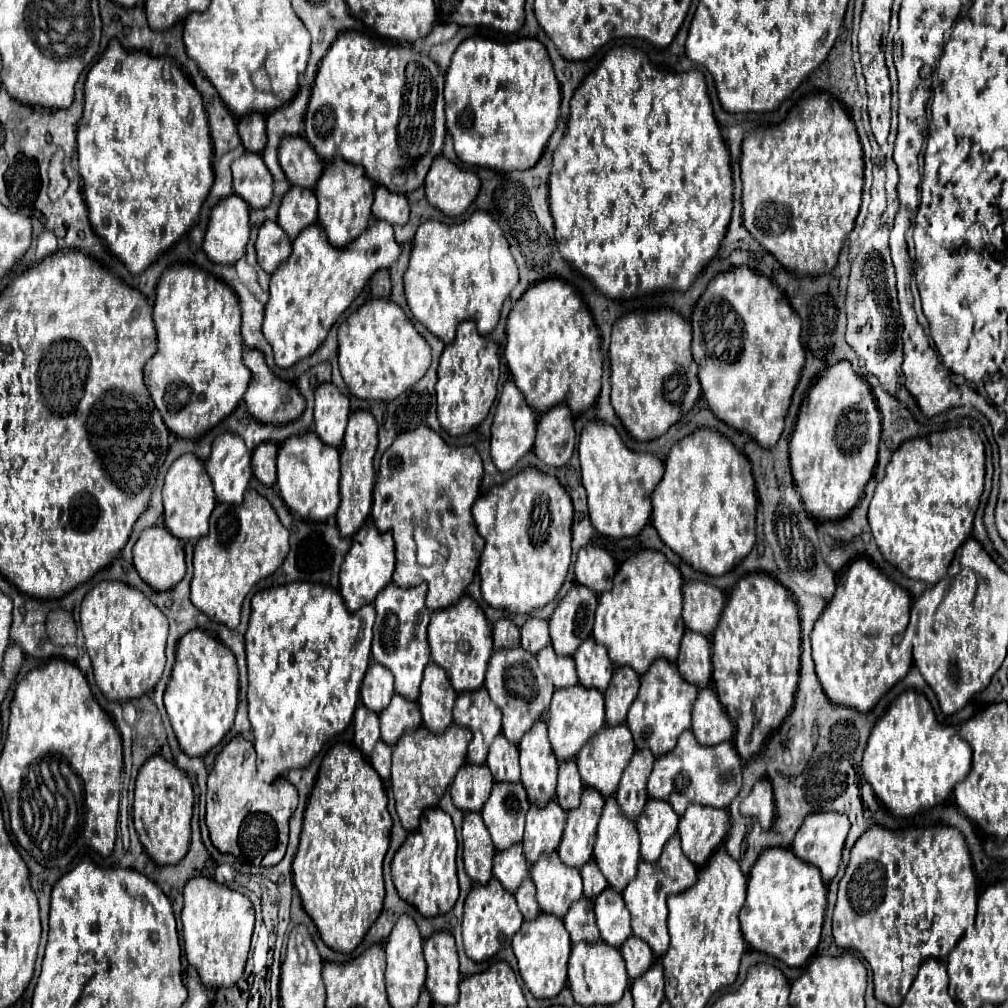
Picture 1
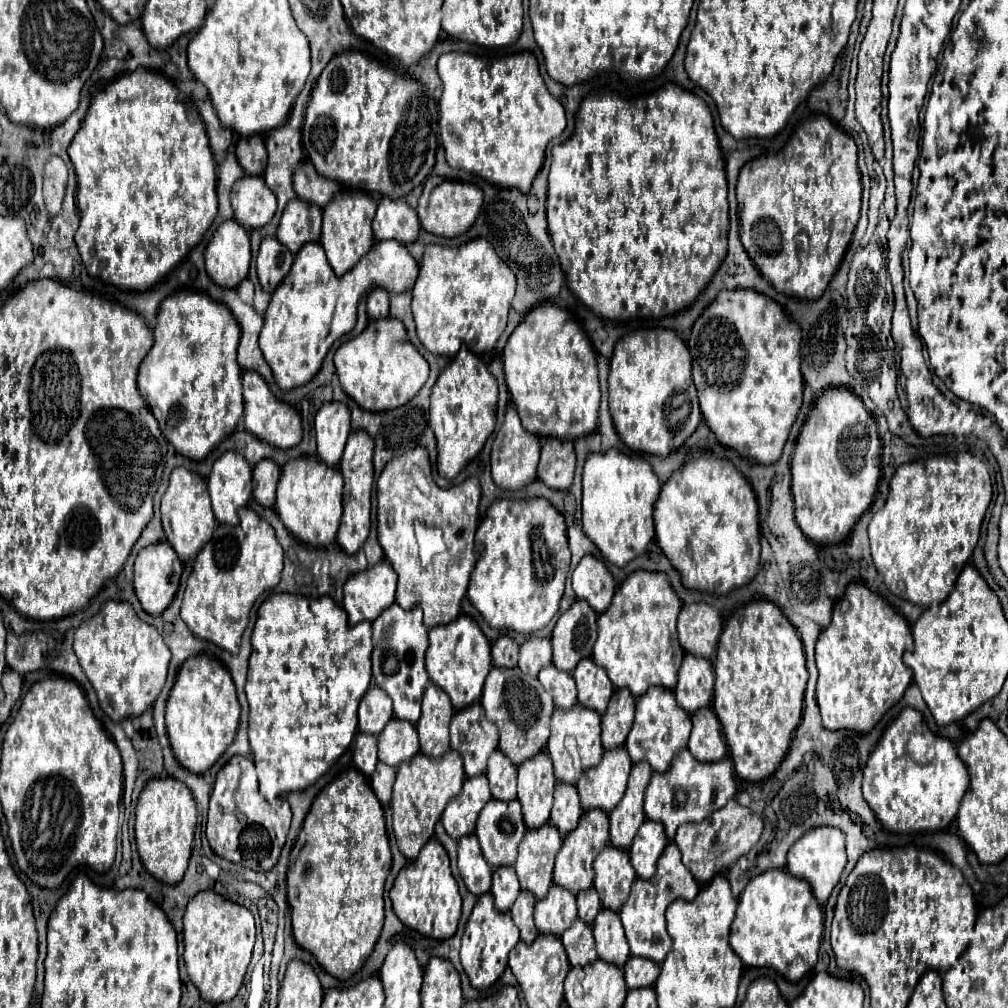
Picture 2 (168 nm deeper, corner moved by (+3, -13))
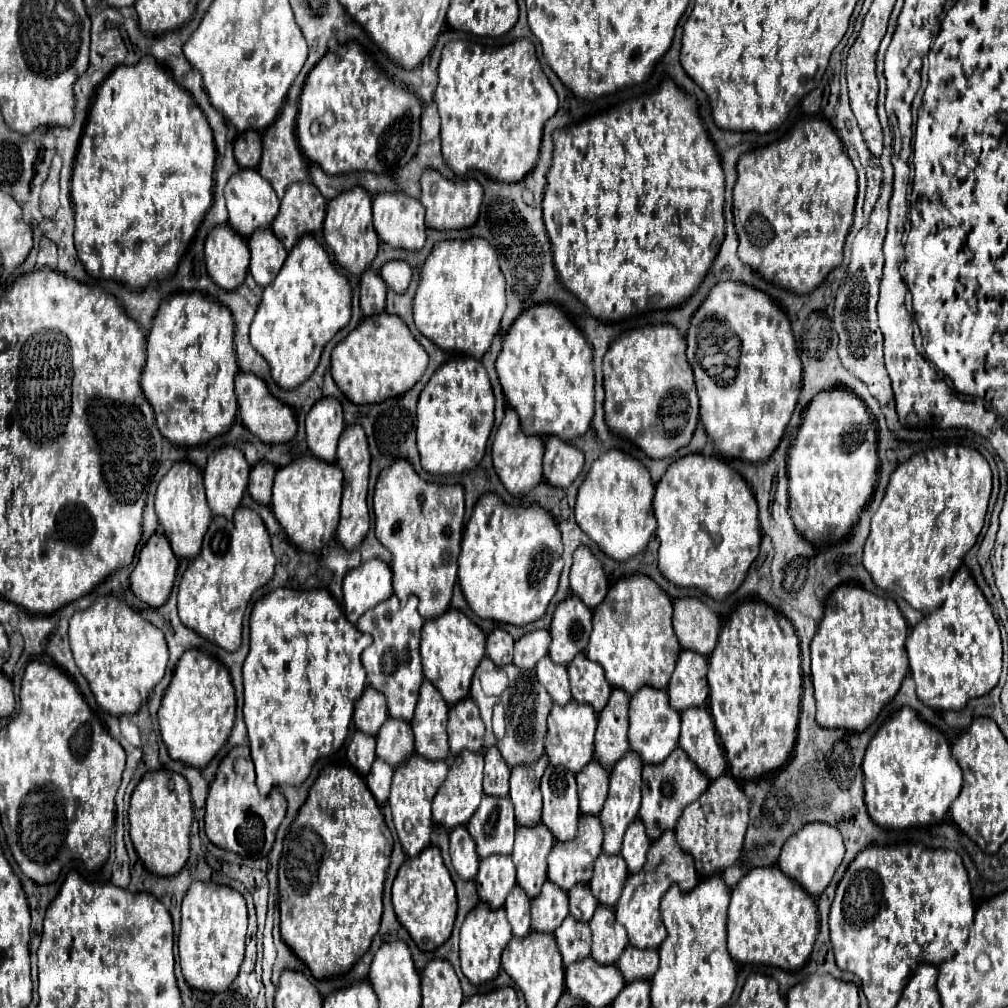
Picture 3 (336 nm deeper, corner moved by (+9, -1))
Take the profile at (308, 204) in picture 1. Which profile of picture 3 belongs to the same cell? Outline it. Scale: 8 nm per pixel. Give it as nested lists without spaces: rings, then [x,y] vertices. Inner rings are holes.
[[[293,183],[281,199],[279,215],[271,229],[285,249],[293,249],[303,235],[317,235],[323,229],[325,197],[313,183]]]

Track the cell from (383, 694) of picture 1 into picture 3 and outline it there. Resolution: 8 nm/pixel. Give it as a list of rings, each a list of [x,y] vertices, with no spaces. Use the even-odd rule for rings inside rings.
[[[367,687],[361,699],[355,703],[355,717],[353,717],[355,727],[375,737],[387,719],[389,715],[387,715],[385,697],[377,689]]]

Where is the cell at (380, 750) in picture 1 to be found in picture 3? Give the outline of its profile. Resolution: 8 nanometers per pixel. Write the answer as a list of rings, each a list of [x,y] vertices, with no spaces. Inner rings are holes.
[[[375,759],[375,763],[373,763],[369,775],[365,777],[365,781],[367,781],[367,787],[371,789],[377,803],[387,801],[389,787],[391,787],[391,777],[393,777],[393,767],[389,767],[381,759]]]

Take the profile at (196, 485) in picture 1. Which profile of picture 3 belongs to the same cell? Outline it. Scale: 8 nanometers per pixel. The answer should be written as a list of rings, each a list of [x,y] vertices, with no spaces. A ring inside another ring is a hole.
[[[179,461],[175,463],[169,473],[159,481],[157,493],[155,493],[155,509],[159,515],[159,523],[165,531],[165,537],[169,539],[173,553],[177,557],[193,559],[201,553],[201,543],[207,533],[209,521],[213,519],[211,509],[205,499],[205,487],[201,479],[201,469],[193,463]]]

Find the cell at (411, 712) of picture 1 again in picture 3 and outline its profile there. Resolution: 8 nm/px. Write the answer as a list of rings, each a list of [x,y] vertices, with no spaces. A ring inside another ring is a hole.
[[[387,719],[377,733],[377,757],[397,767],[405,763],[413,755],[413,731],[409,723],[401,723],[397,719]]]

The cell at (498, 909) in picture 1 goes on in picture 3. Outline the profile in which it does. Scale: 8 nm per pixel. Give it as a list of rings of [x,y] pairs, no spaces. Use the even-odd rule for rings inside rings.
[[[479,903],[463,921],[461,927],[461,971],[473,983],[481,985],[499,975],[501,953],[505,945],[511,941],[511,925],[505,917],[505,909],[493,911],[487,903]]]

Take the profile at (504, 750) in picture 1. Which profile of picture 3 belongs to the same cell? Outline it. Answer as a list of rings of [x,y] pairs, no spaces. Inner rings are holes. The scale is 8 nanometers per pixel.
[[[497,747],[487,749],[485,753],[485,771],[483,771],[483,791],[491,797],[507,797],[509,793],[509,767],[503,761]]]

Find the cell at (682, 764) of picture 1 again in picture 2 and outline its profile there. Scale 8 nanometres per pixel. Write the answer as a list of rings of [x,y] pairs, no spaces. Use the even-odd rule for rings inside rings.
[[[687,749],[679,751],[665,773],[653,773],[649,787],[645,791],[645,815],[651,821],[665,825],[669,839],[673,841],[679,825],[687,821],[699,821],[711,817],[715,811],[723,809],[729,799],[737,793],[737,779],[733,773],[733,763],[729,757],[717,763],[697,761]]]

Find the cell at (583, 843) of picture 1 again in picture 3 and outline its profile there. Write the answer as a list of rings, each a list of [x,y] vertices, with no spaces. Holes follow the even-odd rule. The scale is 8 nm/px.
[[[581,817],[577,839],[569,843],[555,843],[549,853],[549,881],[569,891],[577,883],[589,883],[595,859],[601,855],[603,827],[599,817]]]

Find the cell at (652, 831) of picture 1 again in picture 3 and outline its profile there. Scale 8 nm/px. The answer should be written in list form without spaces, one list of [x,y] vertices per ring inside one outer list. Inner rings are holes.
[[[639,819],[633,821],[625,831],[623,849],[621,849],[621,857],[627,861],[629,873],[641,871],[641,867],[645,865],[645,853],[649,847],[651,847],[651,841],[645,833],[645,825]]]

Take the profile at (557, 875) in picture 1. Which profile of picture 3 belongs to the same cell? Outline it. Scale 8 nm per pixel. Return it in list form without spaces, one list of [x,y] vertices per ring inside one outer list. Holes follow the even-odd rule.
[[[545,881],[541,893],[531,901],[531,929],[539,933],[553,933],[567,915],[567,893]]]

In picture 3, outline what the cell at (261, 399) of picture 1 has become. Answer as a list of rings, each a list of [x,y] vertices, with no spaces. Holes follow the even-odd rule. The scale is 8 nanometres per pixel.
[[[237,373],[235,377],[235,391],[237,391],[237,399],[239,399],[239,415],[241,421],[245,423],[245,427],[257,435],[261,441],[265,443],[289,443],[295,433],[297,433],[297,419],[295,413],[289,405],[281,403],[279,399],[275,399],[269,389],[265,387],[265,383],[261,383],[261,379],[257,379],[257,375],[249,375],[249,373]]]

